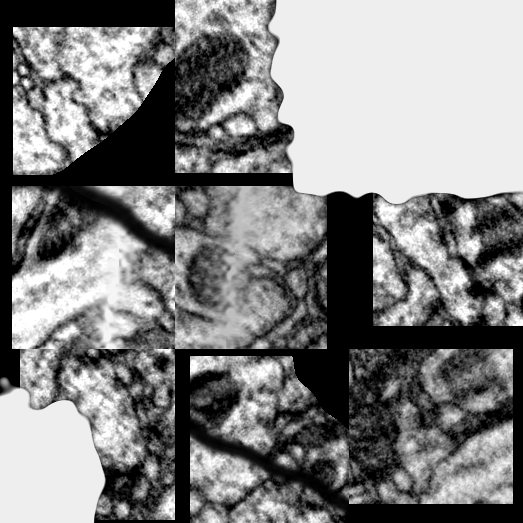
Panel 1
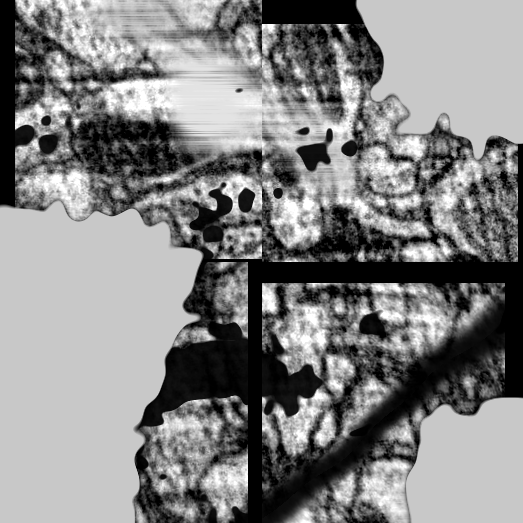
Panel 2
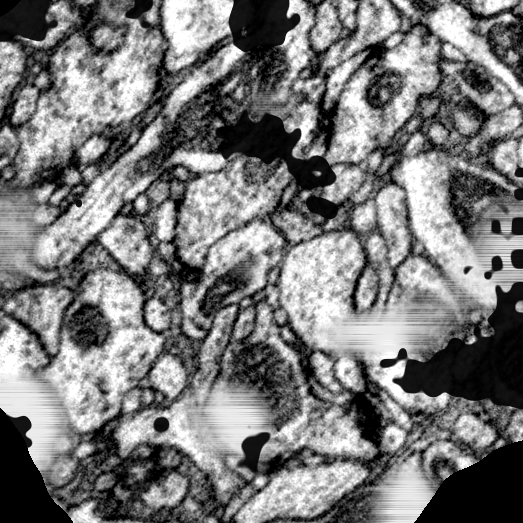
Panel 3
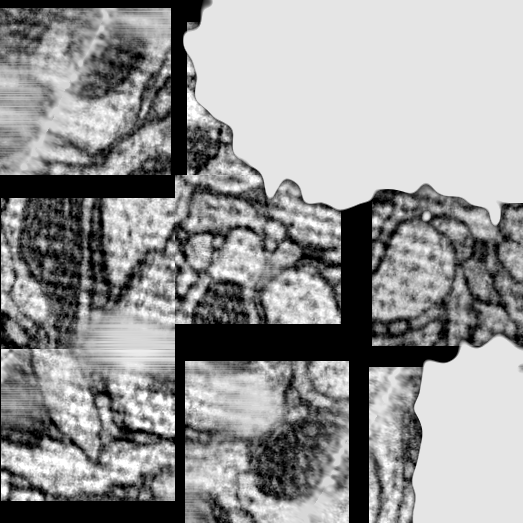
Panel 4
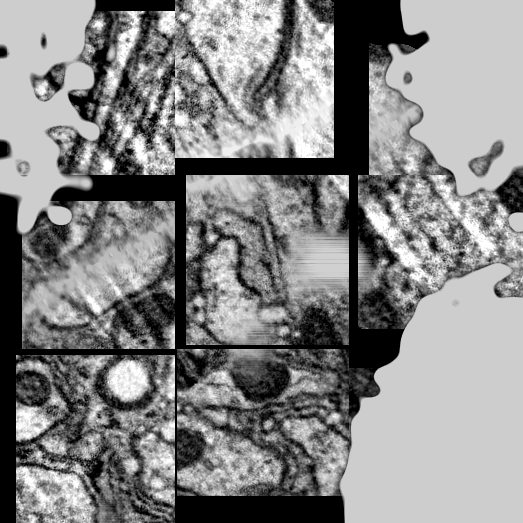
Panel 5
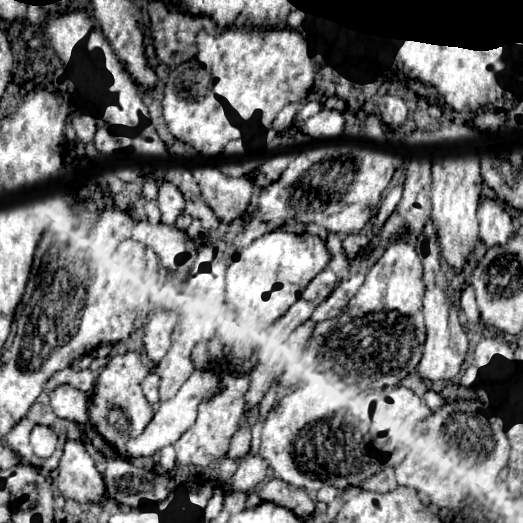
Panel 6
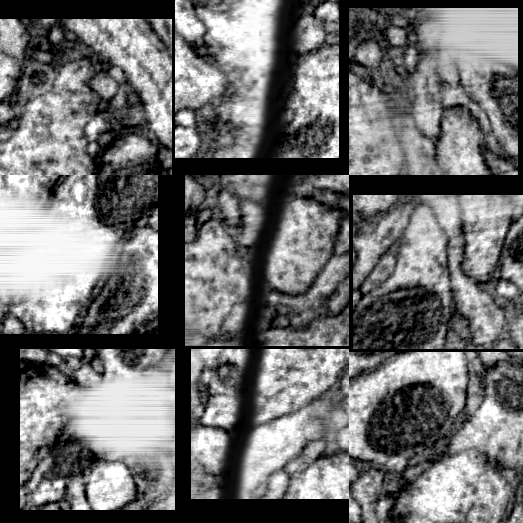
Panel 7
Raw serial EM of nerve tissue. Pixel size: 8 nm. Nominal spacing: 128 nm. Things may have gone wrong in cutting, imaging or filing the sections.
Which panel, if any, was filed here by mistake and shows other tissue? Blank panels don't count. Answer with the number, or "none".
5

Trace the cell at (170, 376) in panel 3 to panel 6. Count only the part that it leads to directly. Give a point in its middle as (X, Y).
(327, 125)

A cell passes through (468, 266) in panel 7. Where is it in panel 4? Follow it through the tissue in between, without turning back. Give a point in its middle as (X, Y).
(69, 398)

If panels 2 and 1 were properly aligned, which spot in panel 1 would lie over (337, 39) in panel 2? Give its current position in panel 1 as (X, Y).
(497, 255)

